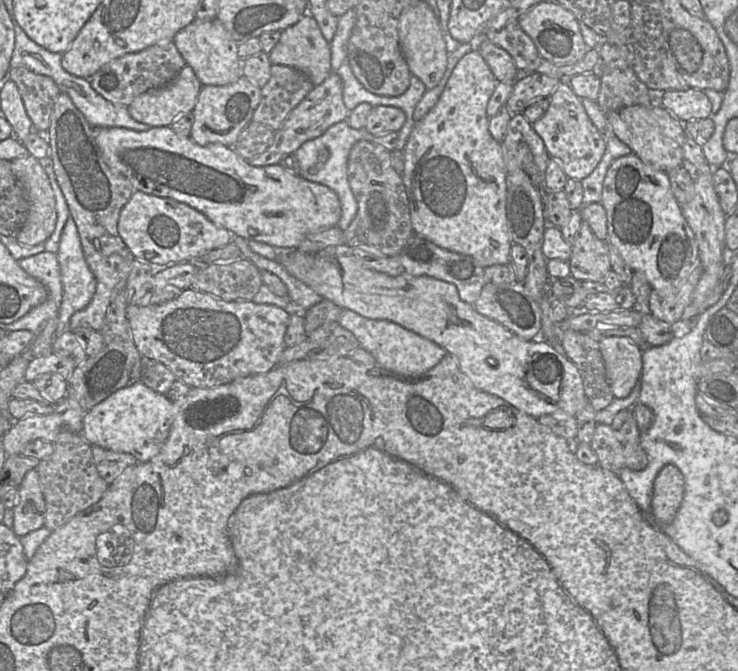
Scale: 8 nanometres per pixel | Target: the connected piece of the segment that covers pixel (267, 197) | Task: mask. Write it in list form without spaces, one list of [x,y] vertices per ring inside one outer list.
[[[170,126],[151,127],[147,131],[134,131],[123,127],[95,127],[96,142],[101,150],[106,164],[114,171],[124,176],[132,186],[133,191],[140,191],[149,195],[162,198],[172,198],[178,202],[184,203],[195,210],[204,214],[215,225],[225,228],[233,236],[239,236],[249,241],[266,243],[275,248],[297,248],[298,245],[309,234],[318,233],[333,227],[337,227],[341,217],[341,204],[337,194],[329,187],[308,181],[295,174],[280,164],[268,166],[252,166],[247,160],[237,154],[234,147],[227,147],[222,144],[199,145],[194,142],[190,136],[180,136],[176,134]]]

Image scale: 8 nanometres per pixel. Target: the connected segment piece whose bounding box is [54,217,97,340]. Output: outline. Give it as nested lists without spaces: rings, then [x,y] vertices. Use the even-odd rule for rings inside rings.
[[[69,217],[61,234],[57,257],[63,284],[63,298],[58,312],[58,326],[54,340],[69,328],[69,321],[73,314],[85,308],[92,300],[96,291],[97,281],[89,268],[83,253],[82,244],[74,220]]]

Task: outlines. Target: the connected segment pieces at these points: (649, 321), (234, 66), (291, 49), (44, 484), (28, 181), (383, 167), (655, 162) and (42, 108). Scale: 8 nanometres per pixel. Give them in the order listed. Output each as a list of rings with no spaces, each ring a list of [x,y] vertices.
[[[644,314],[638,328],[647,345],[659,346],[688,333],[691,330],[689,321],[680,319],[671,324],[659,320],[651,314]]]
[[[216,18],[206,21],[194,20],[175,35],[173,43],[185,60],[186,66],[193,69],[202,86],[225,86],[242,76],[241,65],[244,60],[238,57],[238,43]]]
[[[309,14],[281,31],[279,41],[268,56],[272,65],[285,65],[303,72],[314,86],[321,84],[332,72],[330,45],[323,37],[315,19]]]
[[[61,432],[54,442],[54,448],[54,453],[36,467],[46,504],[44,525],[51,531],[98,502],[109,486],[97,471],[91,445],[81,434]]]
[[[28,155],[26,158],[12,160],[11,168],[16,179],[23,187],[28,200],[26,220],[16,233],[15,238],[19,243],[27,246],[35,246],[44,243],[52,235],[57,222],[55,195],[49,177],[41,161],[32,155]]]
[[[360,140],[348,160],[348,180],[357,201],[356,216],[344,231],[345,245],[373,247],[385,256],[396,256],[414,233],[410,203],[403,177],[392,164],[392,151],[372,140]]]
[[[633,105],[610,112],[607,115],[614,135],[625,143],[643,162],[666,173],[684,162],[686,135],[684,122],[660,105]]]
[[[10,68],[6,77],[16,84],[34,130],[48,132],[51,115],[61,94],[55,82],[26,68]]]

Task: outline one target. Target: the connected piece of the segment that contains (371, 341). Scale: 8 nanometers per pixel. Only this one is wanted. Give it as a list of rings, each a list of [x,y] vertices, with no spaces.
[[[343,309],[338,322],[355,335],[360,347],[374,356],[377,365],[404,377],[418,377],[425,374],[448,353],[435,342],[392,321],[369,319],[352,310]]]

